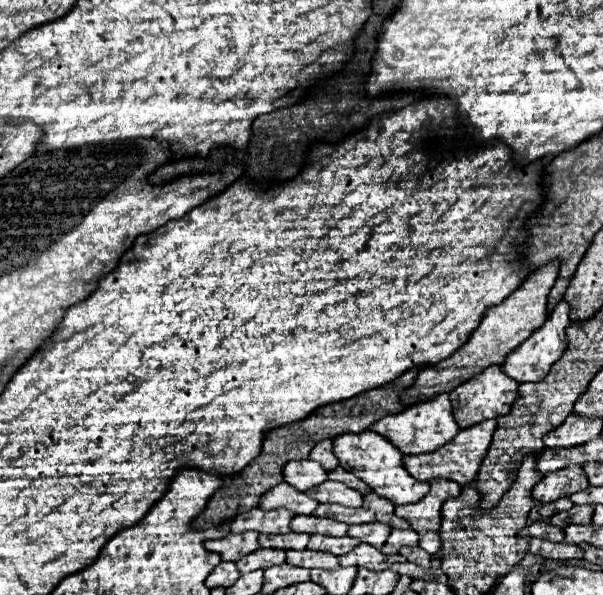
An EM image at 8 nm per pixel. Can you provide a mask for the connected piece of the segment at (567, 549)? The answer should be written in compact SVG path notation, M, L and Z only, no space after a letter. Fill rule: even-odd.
M530 540L528 552L532 552L534 556L542 556L548 560L572 560L572 558L582 558L584 552L574 546L574 544L550 544L548 540Z

